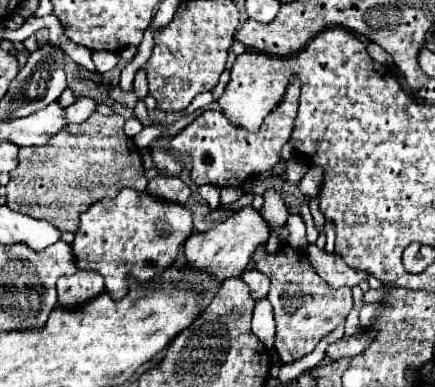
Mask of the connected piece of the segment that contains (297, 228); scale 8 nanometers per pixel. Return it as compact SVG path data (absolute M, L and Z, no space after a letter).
M291 214L287 220L287 228L289 228L289 246L295 250L305 250L309 246L307 238L305 238L305 224L301 220L299 214Z

